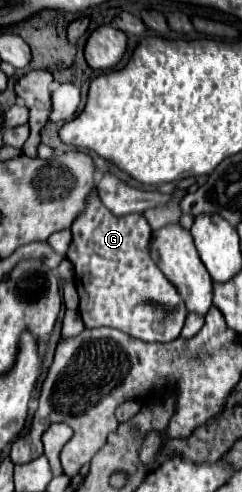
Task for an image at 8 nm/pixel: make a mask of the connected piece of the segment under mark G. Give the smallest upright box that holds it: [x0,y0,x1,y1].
[66,191,186,341]

